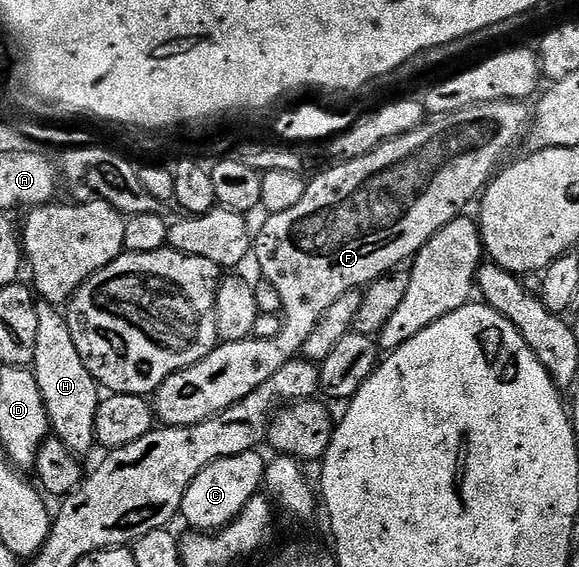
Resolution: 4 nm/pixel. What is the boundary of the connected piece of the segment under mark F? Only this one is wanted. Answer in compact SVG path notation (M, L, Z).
M487 101L486 103L478 103L471 105L465 109L459 109L453 113L447 113L441 117L432 117L425 120L423 125L418 126L414 131L410 131L406 135L398 135L394 139L390 139L386 143L379 145L374 151L370 151L361 157L355 157L349 161L343 161L340 165L333 165L325 168L323 171L315 174L316 178L311 178L306 187L306 195L302 195L301 201L296 206L290 207L290 211L282 211L281 213L273 213L265 216L263 219L264 226L257 232L254 237L254 261L260 264L263 280L272 282L275 285L278 295L282 299L282 320L278 335L274 335L274 339L249 339L247 341L226 341L217 344L216 348L210 350L198 363L194 363L190 367L180 369L174 375L170 375L156 389L154 394L154 417L161 426L169 425L197 425L206 419L216 417L222 411L226 411L231 405L236 405L242 399L246 399L246 395L253 393L258 387L262 387L262 383L266 383L266 379L270 379L270 375L274 375L274 371L282 371L282 367L286 367L286 363L297 360L301 356L307 337L310 331L314 331L314 323L318 323L318 319L322 319L322 315L326 311L326 307L332 306L337 299L342 299L342 295L346 295L351 289L360 289L366 287L374 279L378 279L384 273L390 273L393 269L403 266L405 263L411 262L416 256L416 252L421 249L438 231L442 231L442 227L446 227L446 223L453 221L455 217L461 216L465 212L464 209L468 204L475 202L481 196L482 190L492 180L494 172L501 164L500 160L507 155L508 149L512 149L516 145L516 140L525 136L526 130L530 125L530 109L524 101Z

